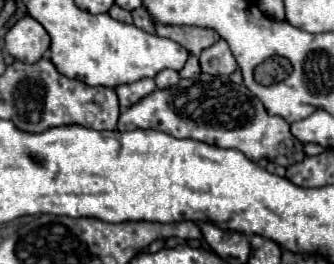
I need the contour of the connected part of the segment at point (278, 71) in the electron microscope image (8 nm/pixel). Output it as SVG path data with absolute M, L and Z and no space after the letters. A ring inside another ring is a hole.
M274 56L254 70L254 80L262 86L272 86L276 82L282 82L286 76L290 76L290 62L282 60L280 56Z

